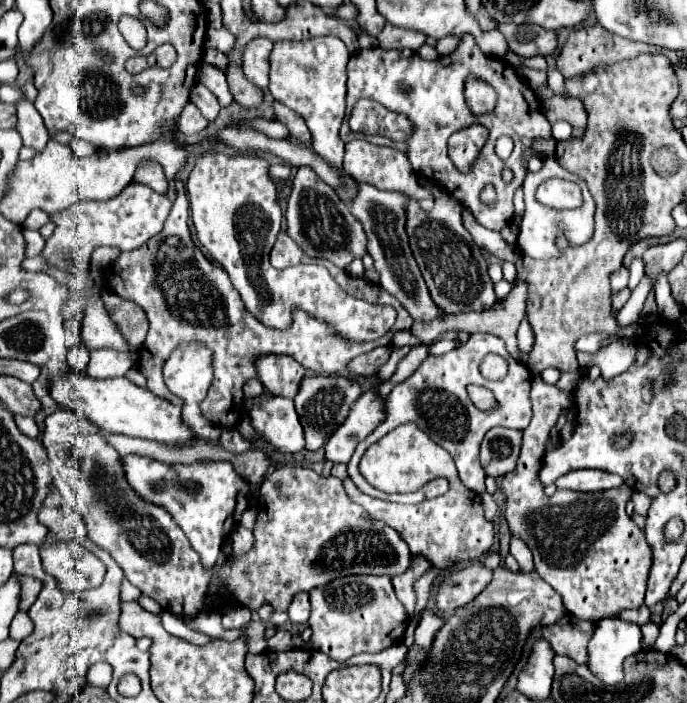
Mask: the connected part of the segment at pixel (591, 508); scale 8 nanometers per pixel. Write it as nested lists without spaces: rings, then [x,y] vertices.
[[[534,377],[530,399],[534,415],[524,429],[518,465],[500,485],[508,503],[506,521],[512,535],[526,541],[534,555],[538,575],[562,595],[564,607],[578,619],[596,623],[608,617],[618,617],[624,609],[638,609],[644,605],[652,549],[646,543],[644,531],[640,531],[640,527],[626,515],[626,501],[634,489],[630,485],[620,485],[618,489],[588,495],[556,491],[552,497],[546,497],[544,487],[538,483],[546,439],[562,409],[572,405],[572,397],[560,395],[554,385],[546,385],[540,377]]]

